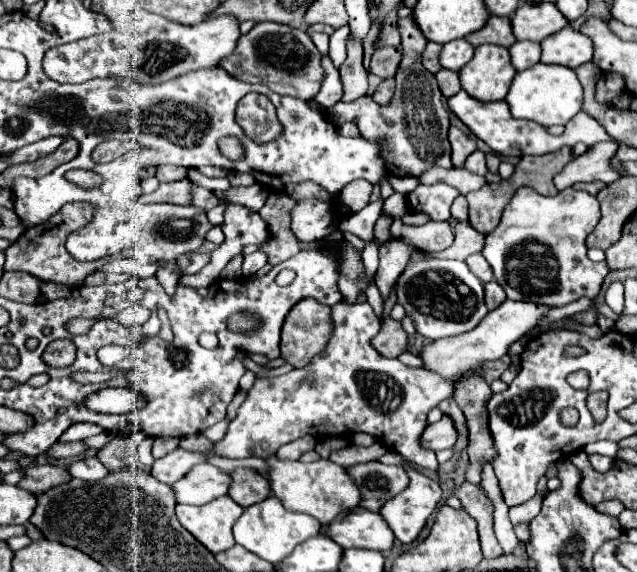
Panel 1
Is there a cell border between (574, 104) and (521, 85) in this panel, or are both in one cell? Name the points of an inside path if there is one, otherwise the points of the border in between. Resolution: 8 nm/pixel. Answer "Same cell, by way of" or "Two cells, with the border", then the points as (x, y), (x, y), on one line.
Same cell, by way of (531, 85)

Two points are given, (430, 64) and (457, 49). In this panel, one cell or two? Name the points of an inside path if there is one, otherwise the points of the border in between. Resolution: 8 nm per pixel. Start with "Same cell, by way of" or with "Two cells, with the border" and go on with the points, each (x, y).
Two cells, with the border (443, 45), (439, 57), (440, 64), (443, 66), (443, 69)

